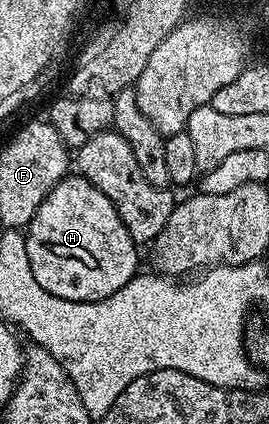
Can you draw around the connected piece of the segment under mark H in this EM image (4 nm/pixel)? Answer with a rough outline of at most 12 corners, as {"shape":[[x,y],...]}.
{"shape":[[61,179],[25,233],[33,276],[99,302],[140,269],[113,200]]}

